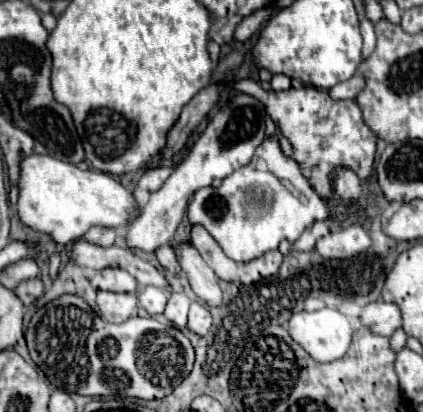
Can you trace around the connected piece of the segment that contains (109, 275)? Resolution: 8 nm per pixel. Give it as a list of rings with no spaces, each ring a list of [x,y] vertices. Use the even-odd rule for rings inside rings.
[[[102,269],[92,277],[92,285],[96,289],[114,291],[114,293],[138,293],[136,279],[124,269]]]

